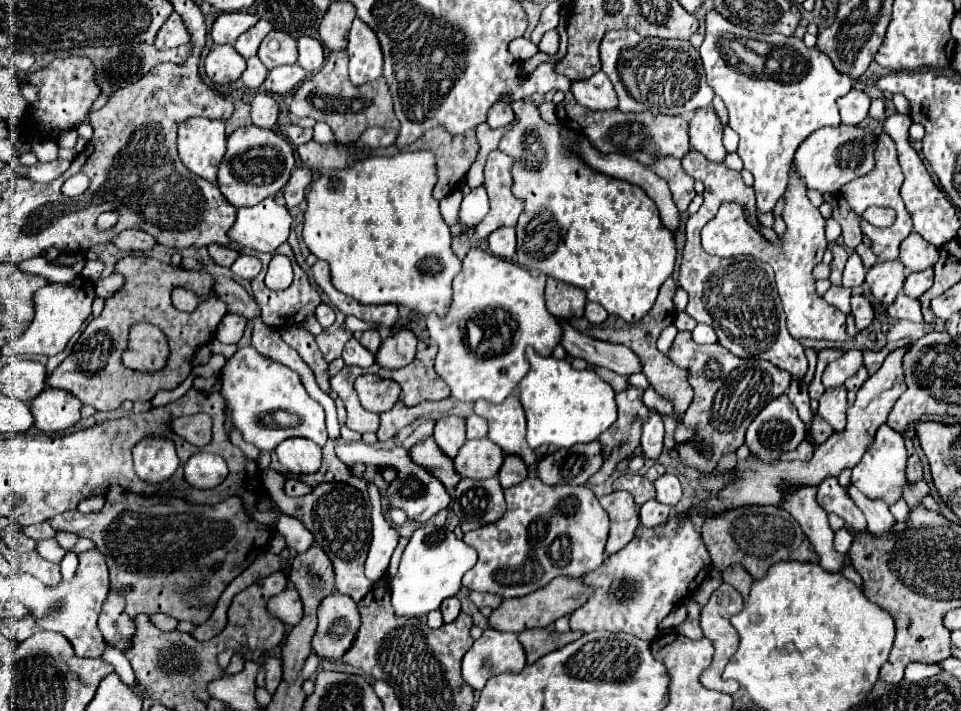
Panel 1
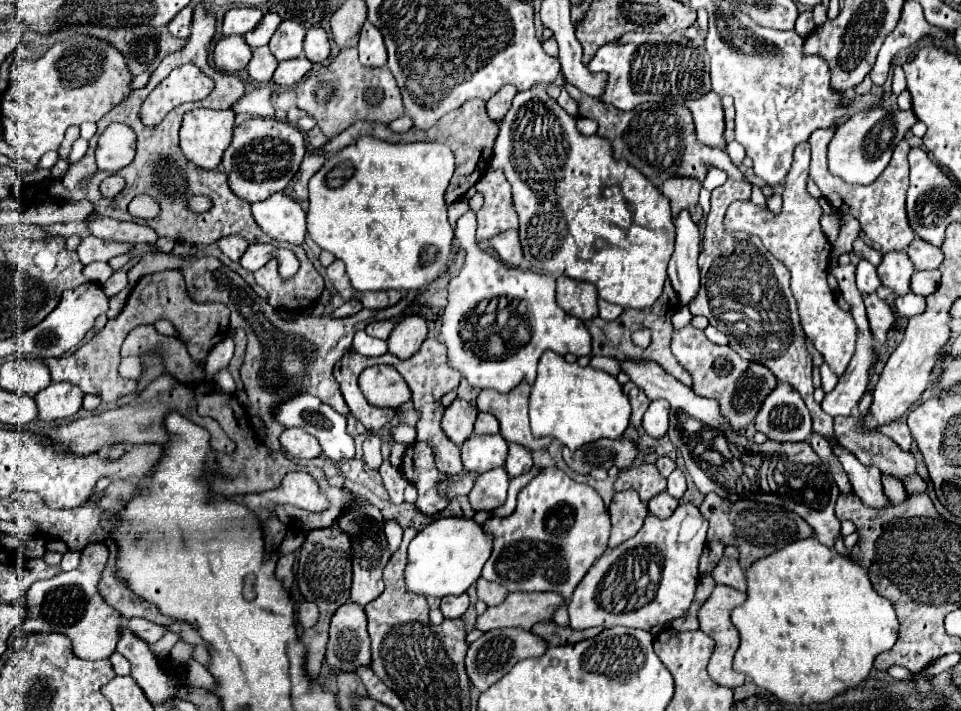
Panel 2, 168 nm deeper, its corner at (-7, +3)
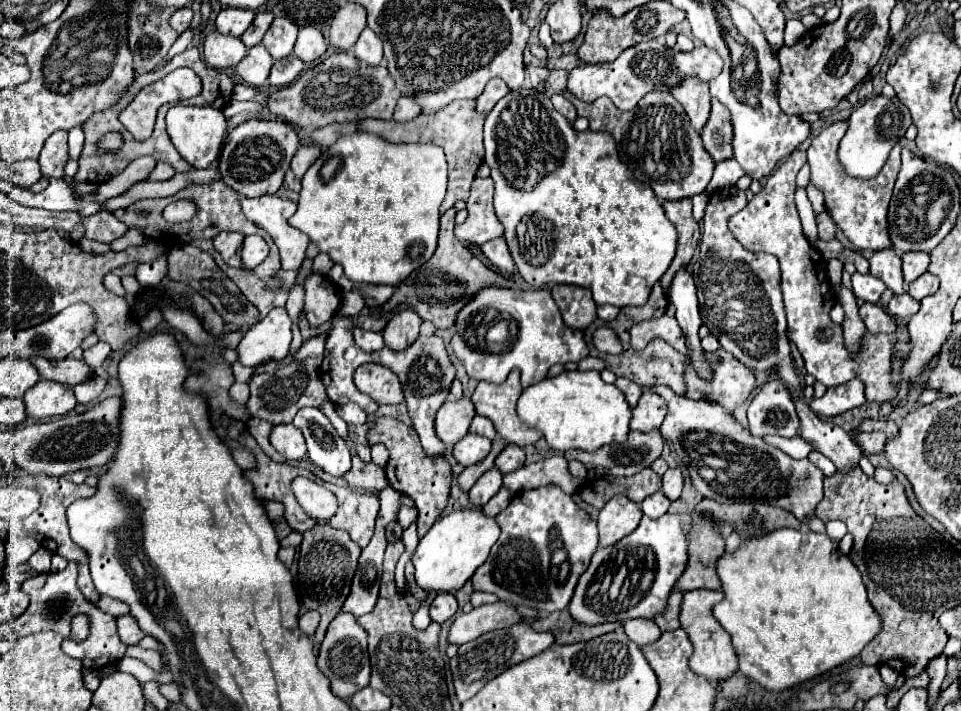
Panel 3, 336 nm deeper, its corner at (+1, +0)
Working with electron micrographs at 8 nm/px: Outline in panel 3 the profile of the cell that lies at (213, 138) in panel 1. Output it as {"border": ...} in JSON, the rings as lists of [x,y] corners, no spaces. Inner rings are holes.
{"border":[[[176,105],[170,107],[166,113],[166,129],[168,135],[178,149],[178,153],[194,167],[194,169],[208,169],[224,143],[224,133],[226,133],[226,117],[222,111],[212,109],[212,107],[192,107],[192,105]]]}

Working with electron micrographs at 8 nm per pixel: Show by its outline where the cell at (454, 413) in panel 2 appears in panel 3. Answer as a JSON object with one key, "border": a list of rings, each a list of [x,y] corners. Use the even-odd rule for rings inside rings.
{"border":[[[470,399],[446,401],[436,413],[436,435],[444,445],[452,447],[468,433],[468,427],[474,415],[476,413]]]}

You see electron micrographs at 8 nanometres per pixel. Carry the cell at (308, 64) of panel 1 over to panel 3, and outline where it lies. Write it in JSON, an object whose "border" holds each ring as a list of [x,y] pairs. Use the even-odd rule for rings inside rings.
{"border":[[[302,27],[300,33],[298,33],[298,41],[296,41],[296,47],[294,47],[294,55],[300,57],[302,61],[310,63],[318,57],[322,57],[326,53],[326,41],[322,37],[322,33],[314,27]]]}

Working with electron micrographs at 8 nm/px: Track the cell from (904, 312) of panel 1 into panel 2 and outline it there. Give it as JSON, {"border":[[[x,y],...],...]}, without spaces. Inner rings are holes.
{"border":[[[908,292],[906,296],[898,296],[898,298],[896,298],[896,312],[898,312],[900,316],[910,318],[910,316],[922,314],[924,310],[926,310],[926,300],[924,300],[924,296],[918,296],[918,294],[914,294],[914,292]]]}

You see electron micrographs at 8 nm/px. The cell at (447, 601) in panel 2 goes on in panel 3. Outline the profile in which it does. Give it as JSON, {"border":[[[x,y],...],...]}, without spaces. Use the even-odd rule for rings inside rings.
{"border":[[[438,593],[430,605],[430,617],[436,623],[444,623],[456,613],[456,609],[458,609],[458,603],[452,593]]]}

